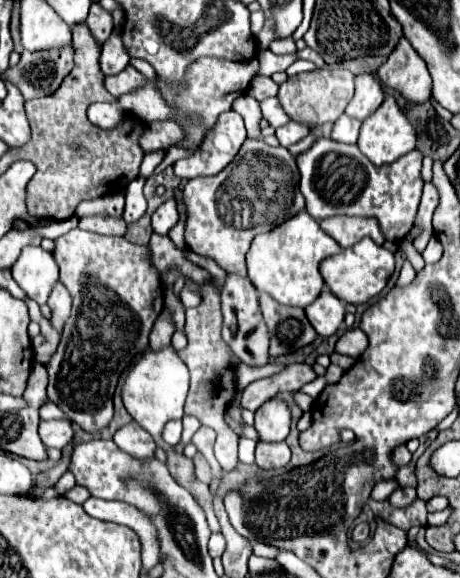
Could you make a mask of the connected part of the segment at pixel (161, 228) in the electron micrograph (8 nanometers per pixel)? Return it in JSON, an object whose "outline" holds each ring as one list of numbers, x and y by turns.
{"outline":[[167,199,151,217,151,227,159,235,167,235,167,231,177,223,177,205,175,199]]}

